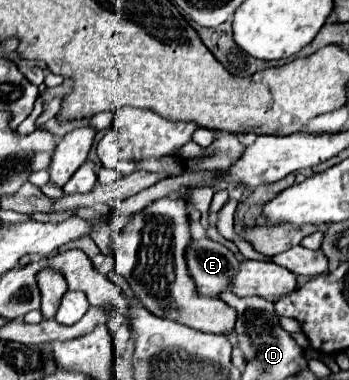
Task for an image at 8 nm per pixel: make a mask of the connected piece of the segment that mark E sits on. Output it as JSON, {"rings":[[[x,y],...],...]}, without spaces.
{"rings":[[[207,238],[191,242],[187,264],[191,266],[191,276],[203,296],[219,296],[221,292],[231,290],[233,276],[241,266],[227,246]]]}

